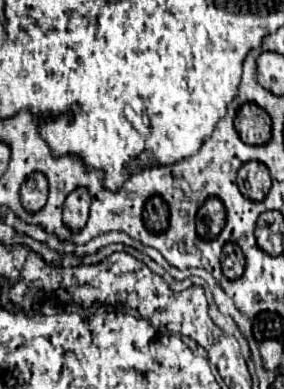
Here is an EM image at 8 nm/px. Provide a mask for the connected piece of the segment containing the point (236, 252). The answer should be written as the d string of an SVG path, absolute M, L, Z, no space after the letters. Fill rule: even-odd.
M226 243L222 247L222 271L228 279L238 279L244 271L244 253L236 243Z

